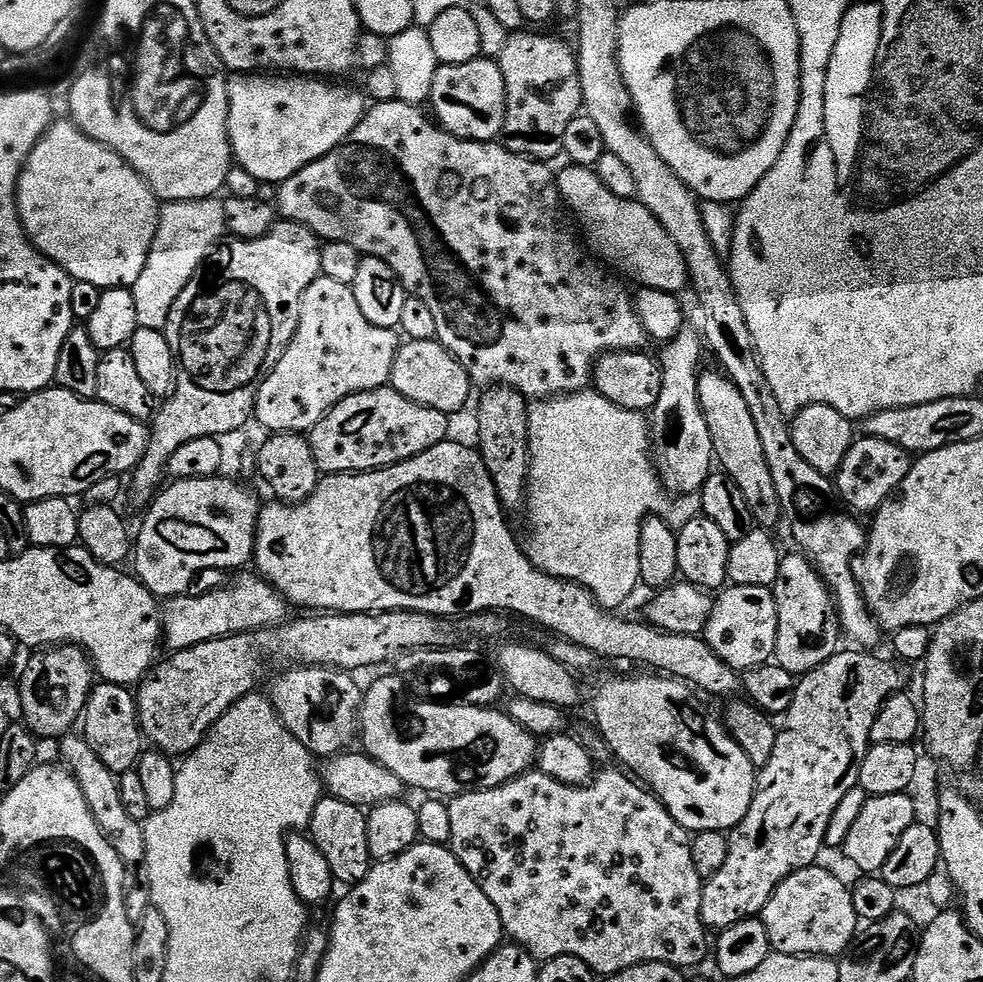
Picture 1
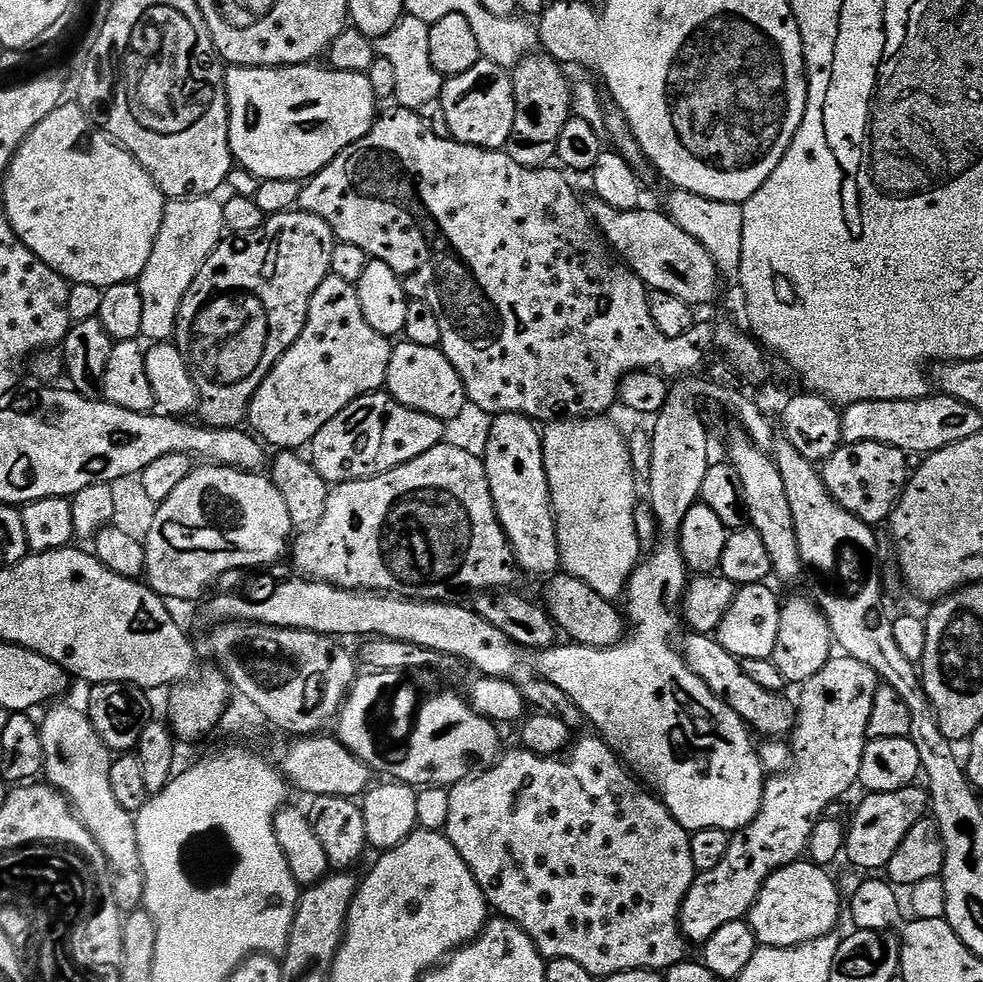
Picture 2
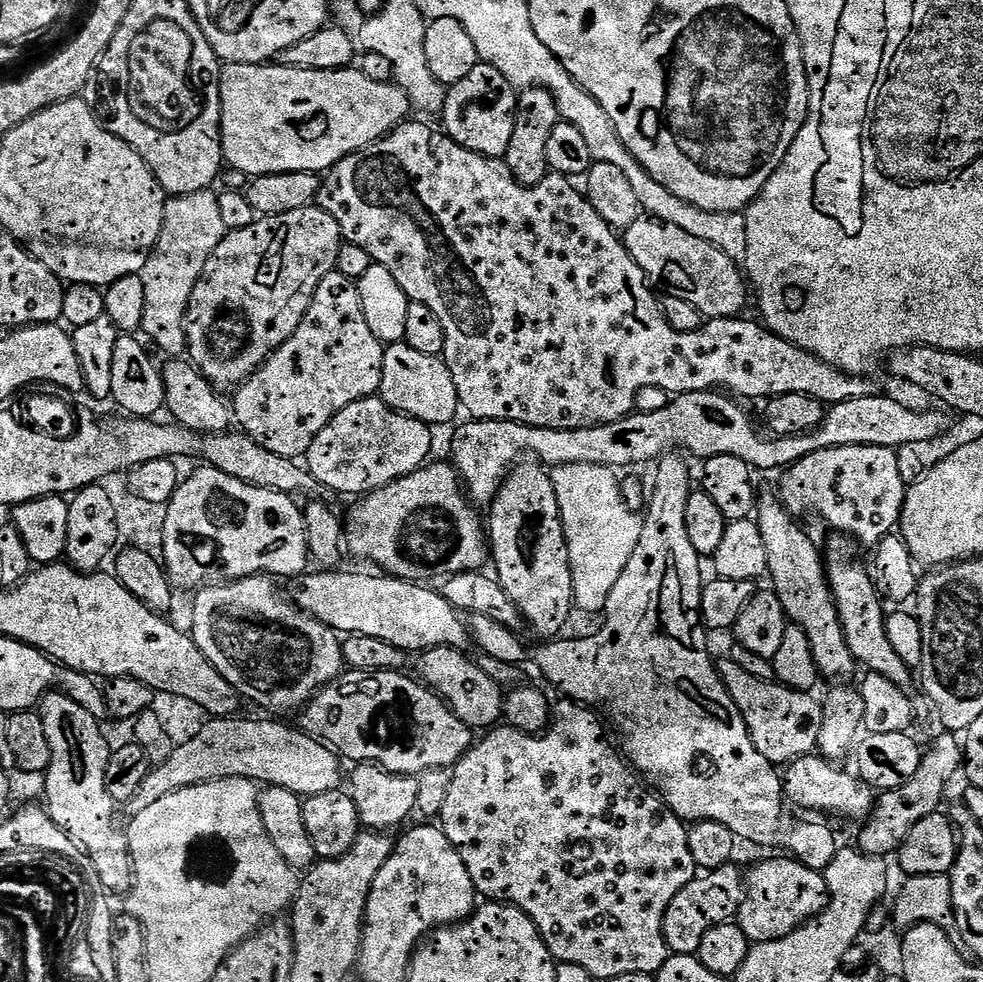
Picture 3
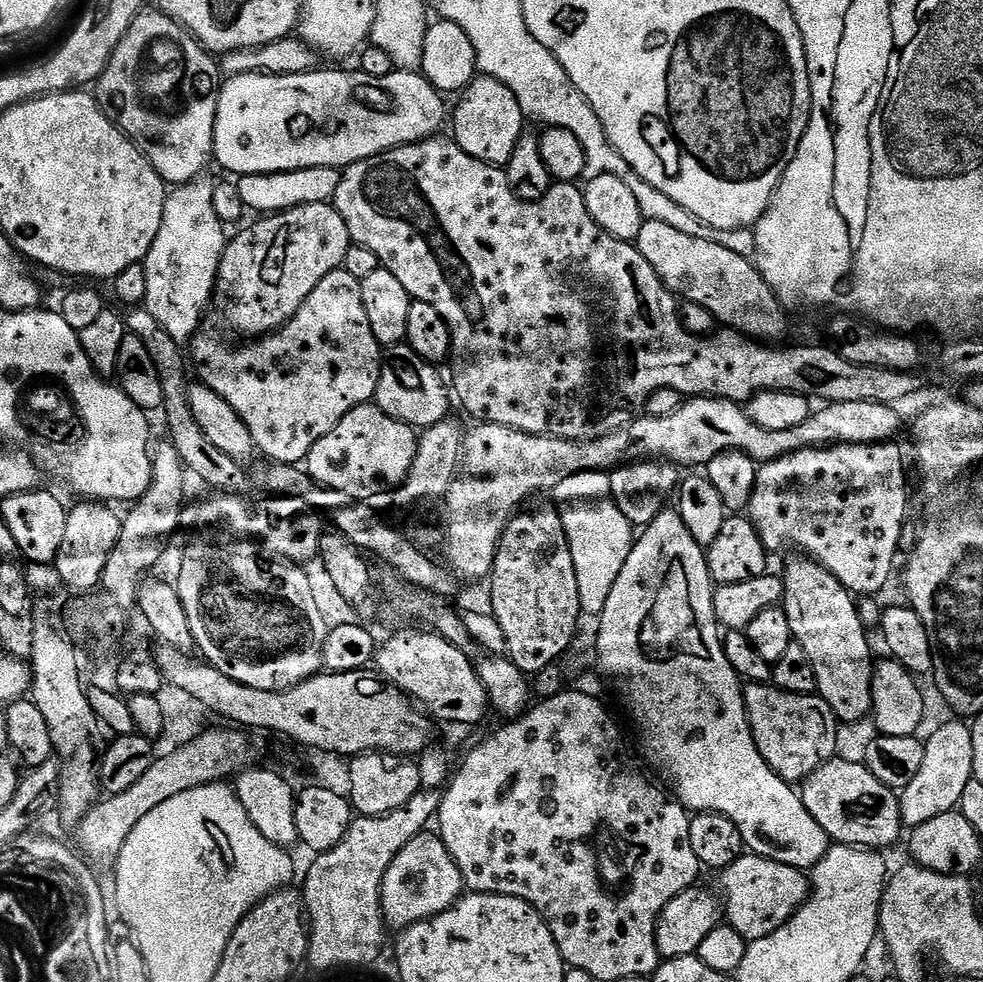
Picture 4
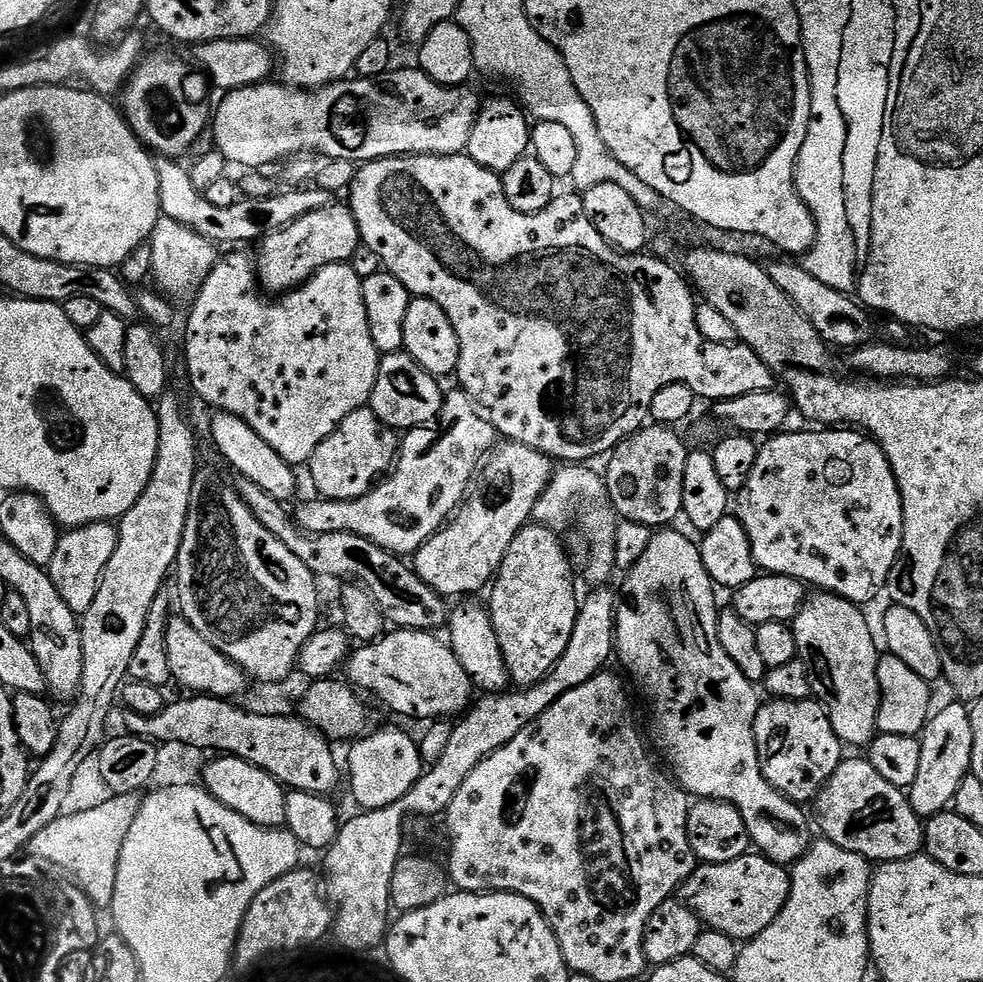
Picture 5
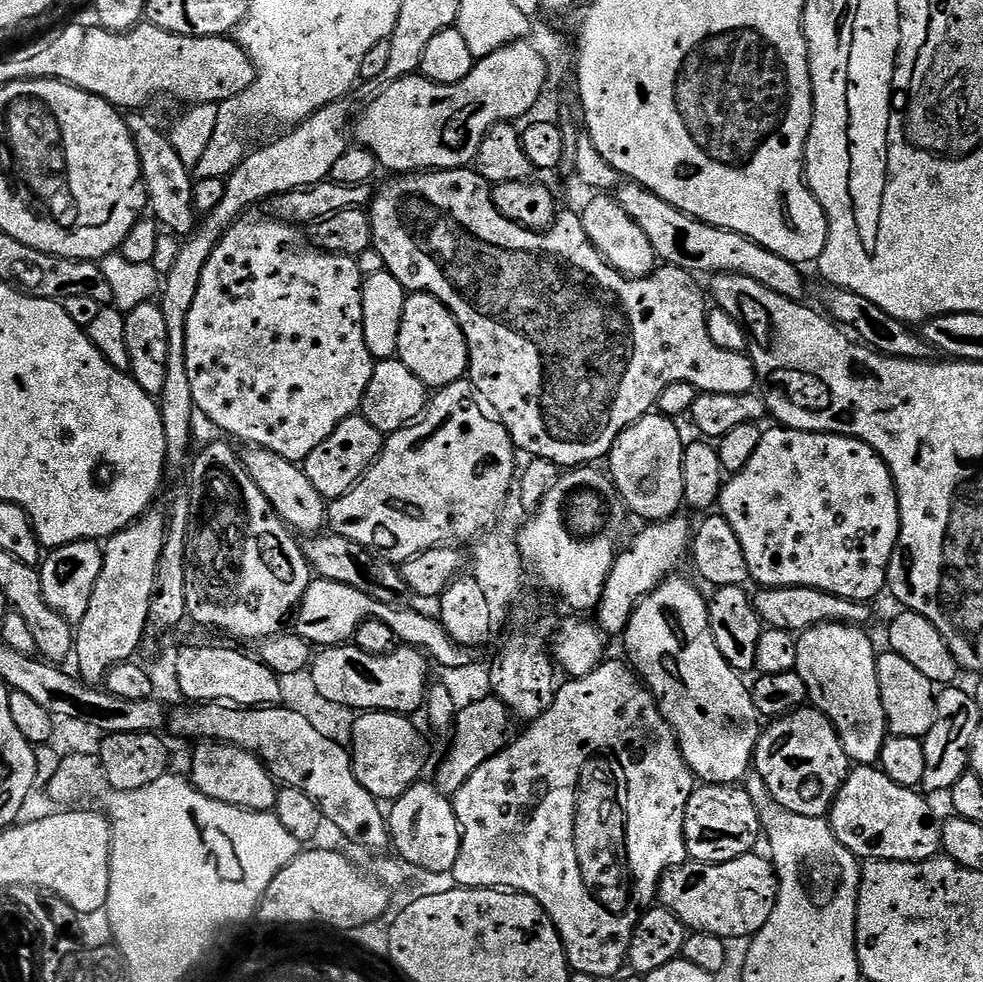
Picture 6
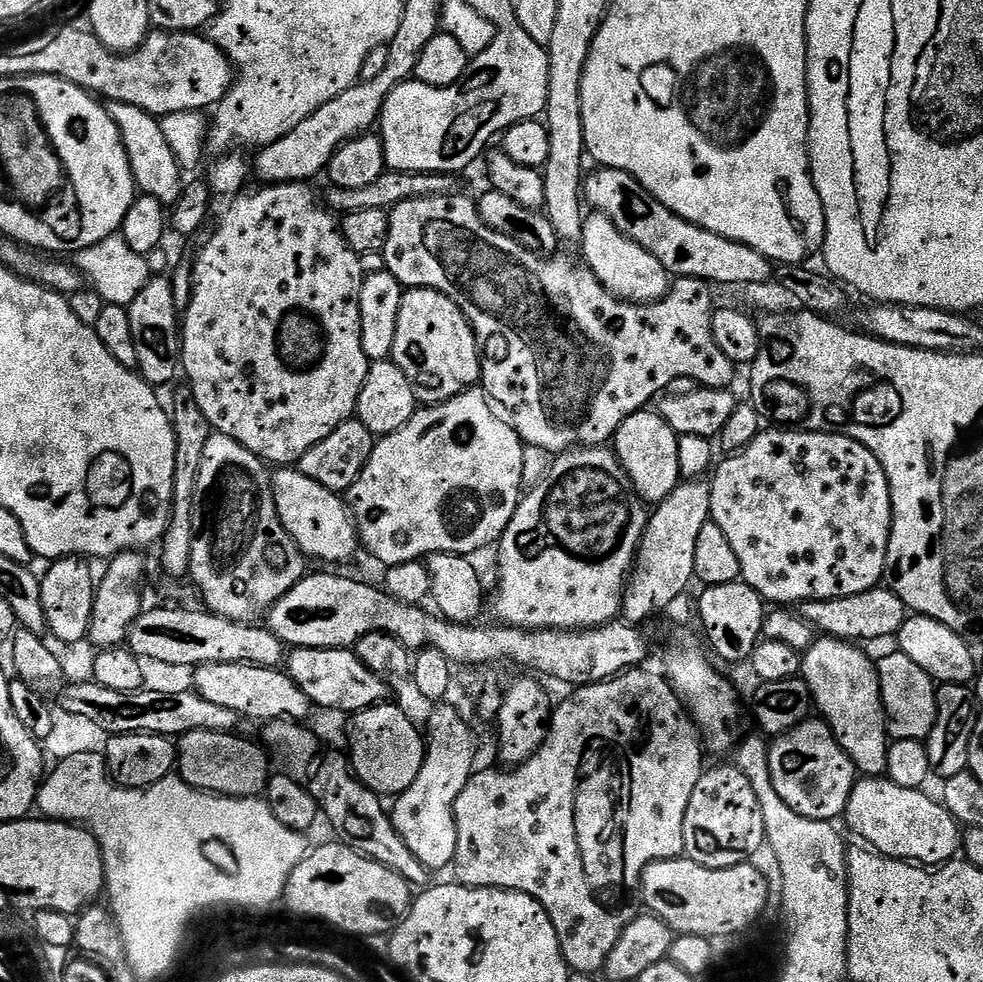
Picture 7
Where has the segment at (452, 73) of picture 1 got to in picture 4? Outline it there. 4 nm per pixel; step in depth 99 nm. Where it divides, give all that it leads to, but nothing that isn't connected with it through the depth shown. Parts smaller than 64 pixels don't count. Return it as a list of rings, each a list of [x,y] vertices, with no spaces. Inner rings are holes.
[[[477,75],[468,83],[467,88],[459,93],[456,113],[451,113],[450,128],[456,145],[470,158],[478,158],[487,164],[507,165],[508,159],[514,154],[514,146],[518,146],[520,137],[525,135],[526,117],[522,106],[518,106],[518,98],[514,98],[514,90],[510,86],[502,86],[489,76]]]

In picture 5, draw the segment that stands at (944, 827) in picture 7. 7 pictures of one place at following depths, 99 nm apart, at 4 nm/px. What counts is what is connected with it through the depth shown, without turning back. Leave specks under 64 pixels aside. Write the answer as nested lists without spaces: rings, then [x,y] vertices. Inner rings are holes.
[[[841,759],[814,801],[820,828],[842,850],[865,856],[869,862],[905,860],[924,848],[922,817],[912,808],[905,789],[896,788],[867,760]]]

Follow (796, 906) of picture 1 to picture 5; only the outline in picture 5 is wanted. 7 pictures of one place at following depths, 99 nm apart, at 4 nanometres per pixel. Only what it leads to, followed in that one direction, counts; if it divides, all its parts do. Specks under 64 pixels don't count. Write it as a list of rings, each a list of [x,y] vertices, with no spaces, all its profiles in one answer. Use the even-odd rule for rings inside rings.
[[[749,854],[734,862],[700,864],[680,885],[678,899],[711,931],[726,934],[737,942],[747,942],[778,918],[788,901],[791,885],[792,877],[785,865],[775,864],[763,854]]]

